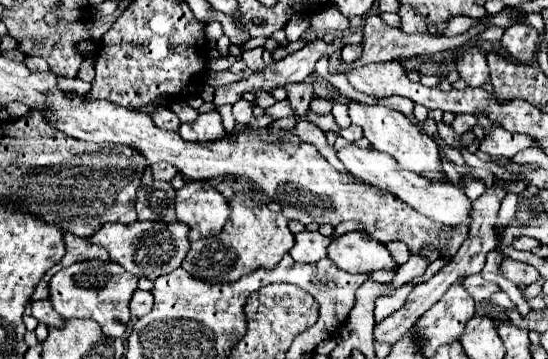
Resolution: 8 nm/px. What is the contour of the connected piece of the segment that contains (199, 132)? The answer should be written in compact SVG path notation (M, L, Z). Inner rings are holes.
M208 112L200 114L196 122L192 124L182 124L180 126L180 138L196 144L206 144L206 142L216 142L222 140L226 130L222 126L222 118L218 112Z

